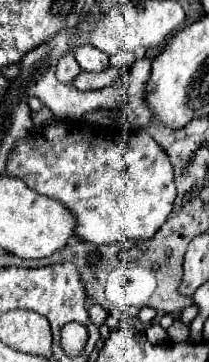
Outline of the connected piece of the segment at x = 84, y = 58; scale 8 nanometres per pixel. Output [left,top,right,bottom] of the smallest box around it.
[74,46,108,72]

